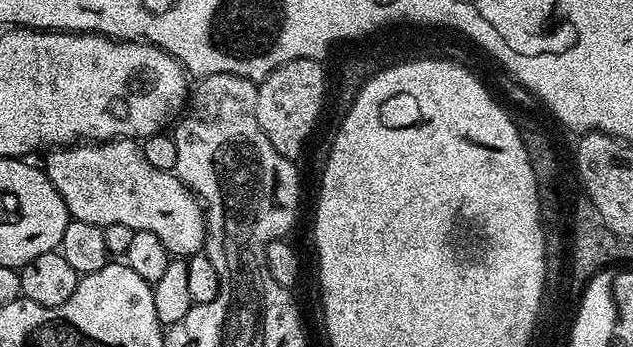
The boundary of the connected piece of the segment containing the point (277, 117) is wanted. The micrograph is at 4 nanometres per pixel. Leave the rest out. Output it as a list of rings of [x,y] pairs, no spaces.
[[[293,59],[277,71],[273,71],[263,81],[258,82],[257,91],[257,123],[261,123],[261,131],[265,131],[265,139],[273,143],[273,148],[282,155],[299,159],[303,153],[303,144],[311,137],[315,125],[320,124],[324,112],[324,100],[329,93],[327,73],[323,70],[322,60]]]

